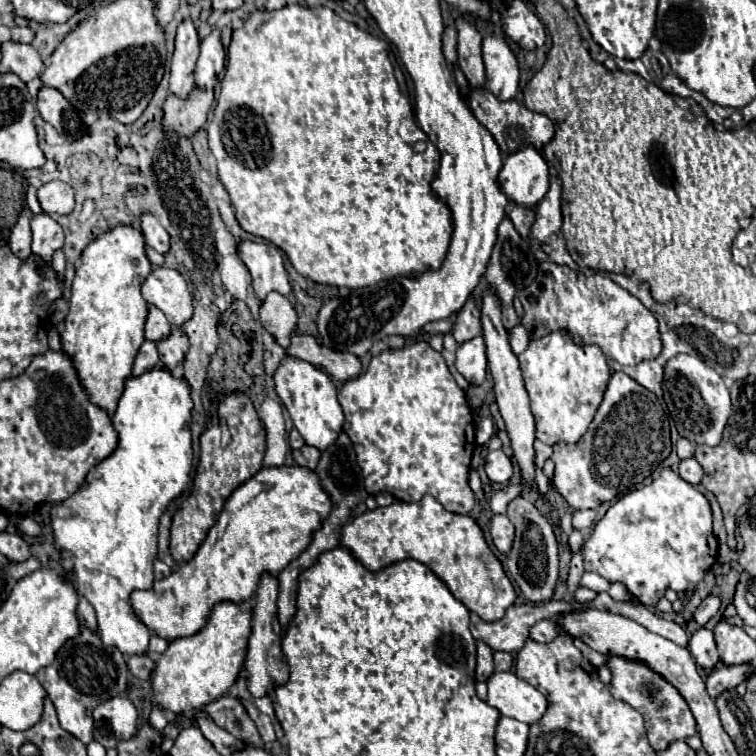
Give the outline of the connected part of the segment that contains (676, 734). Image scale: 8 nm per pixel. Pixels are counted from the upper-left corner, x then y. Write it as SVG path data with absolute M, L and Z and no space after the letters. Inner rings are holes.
M608 657L608 669L612 673L610 693L616 699L628 703L644 717L648 729L648 741L654 751L664 751L672 741L696 735L696 721L692 717L688 703L676 691L676 687L672 687L662 675L656 675L656 671L644 667L644 663L636 663L634 659L624 657Z

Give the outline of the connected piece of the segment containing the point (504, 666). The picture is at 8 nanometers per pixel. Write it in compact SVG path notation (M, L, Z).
M496 651L494 653L494 669L496 671L510 671L512 663L514 663L514 659L512 659L510 653L506 653L506 651Z

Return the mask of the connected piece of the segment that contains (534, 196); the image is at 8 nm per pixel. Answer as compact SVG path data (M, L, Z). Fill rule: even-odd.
M526 147L504 159L498 183L516 205L536 207L550 189L548 165L534 147Z

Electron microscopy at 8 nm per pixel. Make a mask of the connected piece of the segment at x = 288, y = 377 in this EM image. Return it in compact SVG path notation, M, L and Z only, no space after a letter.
M284 357L274 373L274 385L280 401L288 409L294 427L300 431L304 441L320 451L324 451L328 445L332 445L342 431L344 425L344 413L338 403L338 391L334 381L326 371L320 367L296 359L296 357Z

